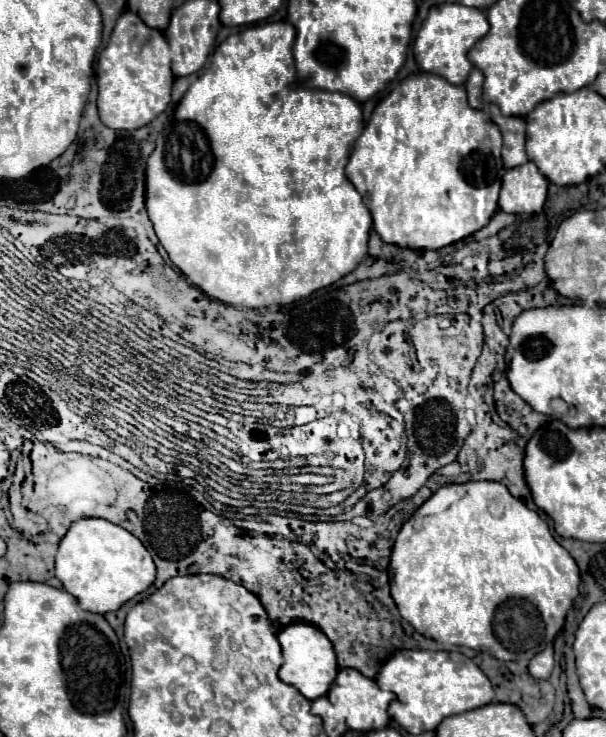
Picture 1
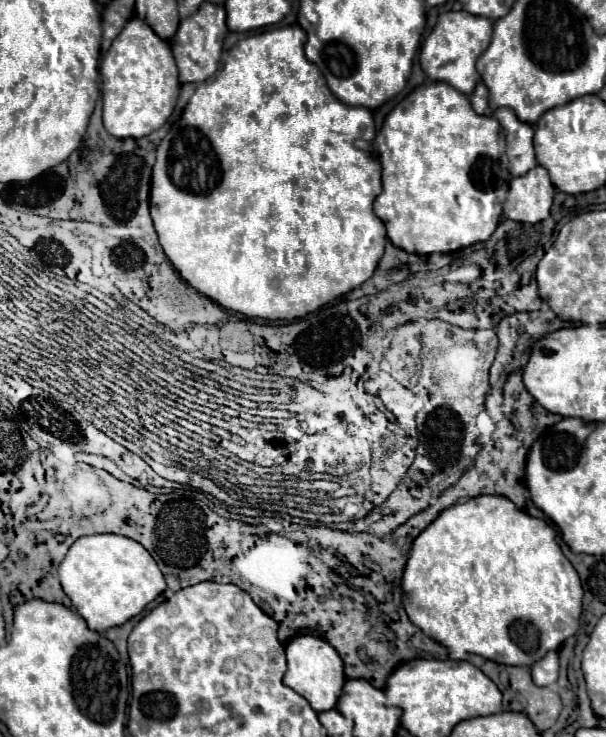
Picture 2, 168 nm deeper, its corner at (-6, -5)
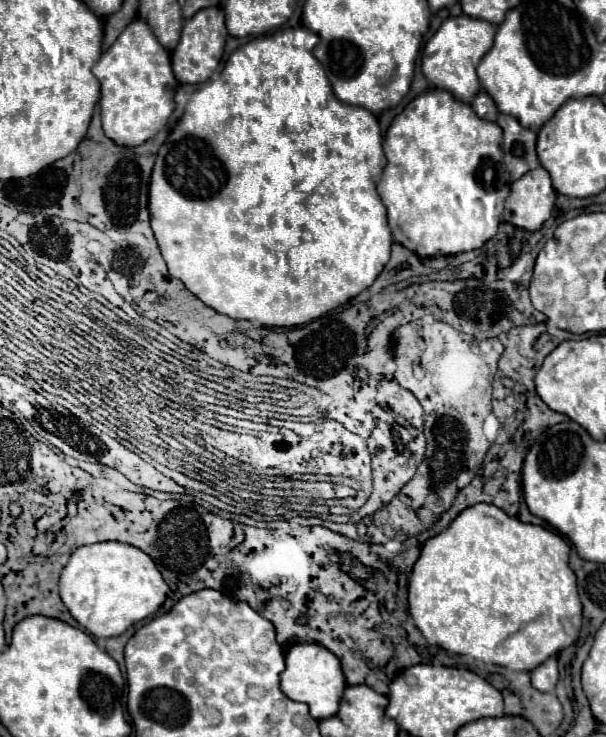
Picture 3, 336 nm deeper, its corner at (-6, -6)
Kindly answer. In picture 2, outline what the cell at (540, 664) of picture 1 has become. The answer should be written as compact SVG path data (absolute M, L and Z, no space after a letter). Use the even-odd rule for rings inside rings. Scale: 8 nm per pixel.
M552 651L536 665L532 665L532 681L536 685L552 685L558 679L558 653Z

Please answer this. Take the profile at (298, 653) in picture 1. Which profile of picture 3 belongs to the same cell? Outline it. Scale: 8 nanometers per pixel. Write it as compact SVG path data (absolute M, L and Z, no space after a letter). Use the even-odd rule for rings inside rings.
M294 644L286 652L286 670L282 674L280 690L294 702L304 702L310 708L310 716L314 720L332 718L338 712L338 704L342 692L346 688L346 680L340 668L340 660L320 644Z

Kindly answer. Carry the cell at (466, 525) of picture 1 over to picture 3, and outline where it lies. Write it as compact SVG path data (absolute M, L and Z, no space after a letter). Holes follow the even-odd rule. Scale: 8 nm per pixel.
M492 504L470 506L468 510L460 512L454 518L454 522L446 528L446 532L430 538L424 544L422 554L420 554L418 562L414 564L410 584L408 584L410 616L412 616L414 624L418 626L418 630L424 634L424 638L428 640L428 644L440 646L440 648L444 648L446 652L452 652L452 654L472 656L472 658L482 660L486 664L498 664L498 666L504 666L504 668L510 668L510 670L530 672L536 666L540 666L540 662L544 662L550 656L556 656L560 650L568 648L578 639L580 624L582 624L582 604L580 604L580 598L578 598L576 574L568 566L568 554L570 554L568 544L552 530L546 530L546 528L534 526L534 524L524 524L518 518L508 516L504 510L500 510L498 506L492 506Z

